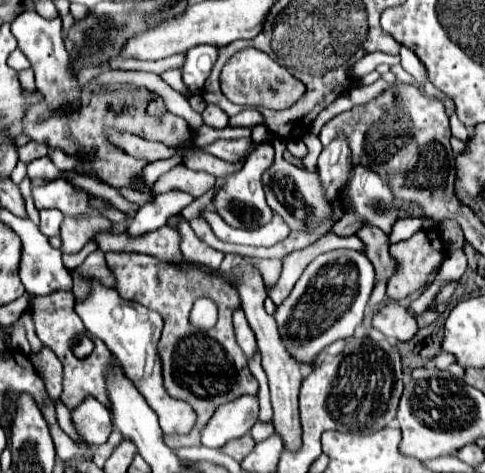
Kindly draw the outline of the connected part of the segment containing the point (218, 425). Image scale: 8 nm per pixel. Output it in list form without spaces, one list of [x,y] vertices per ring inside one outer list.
[[[241,396],[215,410],[207,426],[201,430],[201,444],[207,448],[223,448],[229,440],[245,436],[259,418],[257,396]]]

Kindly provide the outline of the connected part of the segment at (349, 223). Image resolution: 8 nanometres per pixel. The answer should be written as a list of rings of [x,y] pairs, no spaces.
[[[355,166],[353,178],[351,178],[351,184],[349,184],[349,198],[351,198],[349,206],[345,208],[343,218],[331,228],[331,234],[345,238],[345,236],[355,234],[363,224],[373,224],[373,226],[381,228],[385,234],[391,232],[391,226],[397,222],[399,202],[393,198],[387,184],[375,172],[367,170],[365,166]]]

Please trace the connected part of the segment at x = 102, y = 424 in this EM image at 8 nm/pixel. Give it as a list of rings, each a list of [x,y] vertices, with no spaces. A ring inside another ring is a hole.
[[[87,398],[79,408],[75,408],[71,412],[71,416],[73,416],[73,422],[75,422],[79,434],[83,436],[83,440],[87,440],[93,446],[107,442],[107,438],[113,430],[111,414],[95,398]]]

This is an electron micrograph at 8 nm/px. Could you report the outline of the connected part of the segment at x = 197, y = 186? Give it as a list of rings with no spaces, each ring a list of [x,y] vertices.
[[[179,164],[173,170],[169,170],[167,174],[163,174],[155,184],[153,190],[157,192],[167,192],[167,190],[181,190],[187,192],[191,196],[201,196],[207,190],[211,190],[215,184],[215,176],[207,174],[207,172],[195,172],[189,170],[187,166]]]

